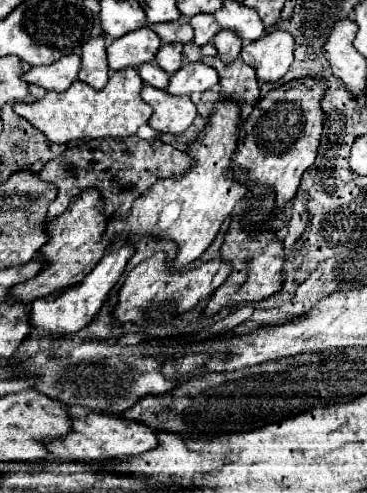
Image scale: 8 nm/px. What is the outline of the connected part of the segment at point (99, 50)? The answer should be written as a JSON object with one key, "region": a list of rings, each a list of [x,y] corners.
{"region":[[[95,37],[83,45],[79,81],[91,85],[93,89],[103,89],[107,85],[107,45],[105,37]]]}

